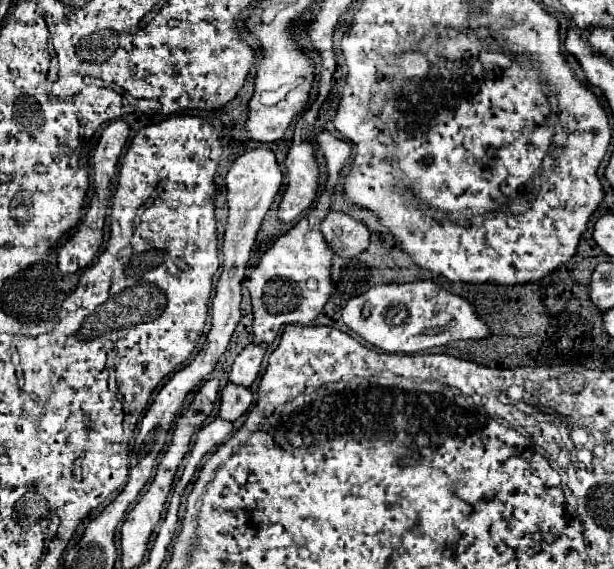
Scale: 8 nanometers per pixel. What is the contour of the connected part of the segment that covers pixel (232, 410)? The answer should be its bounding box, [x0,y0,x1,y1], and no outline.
[218,384,252,420]

